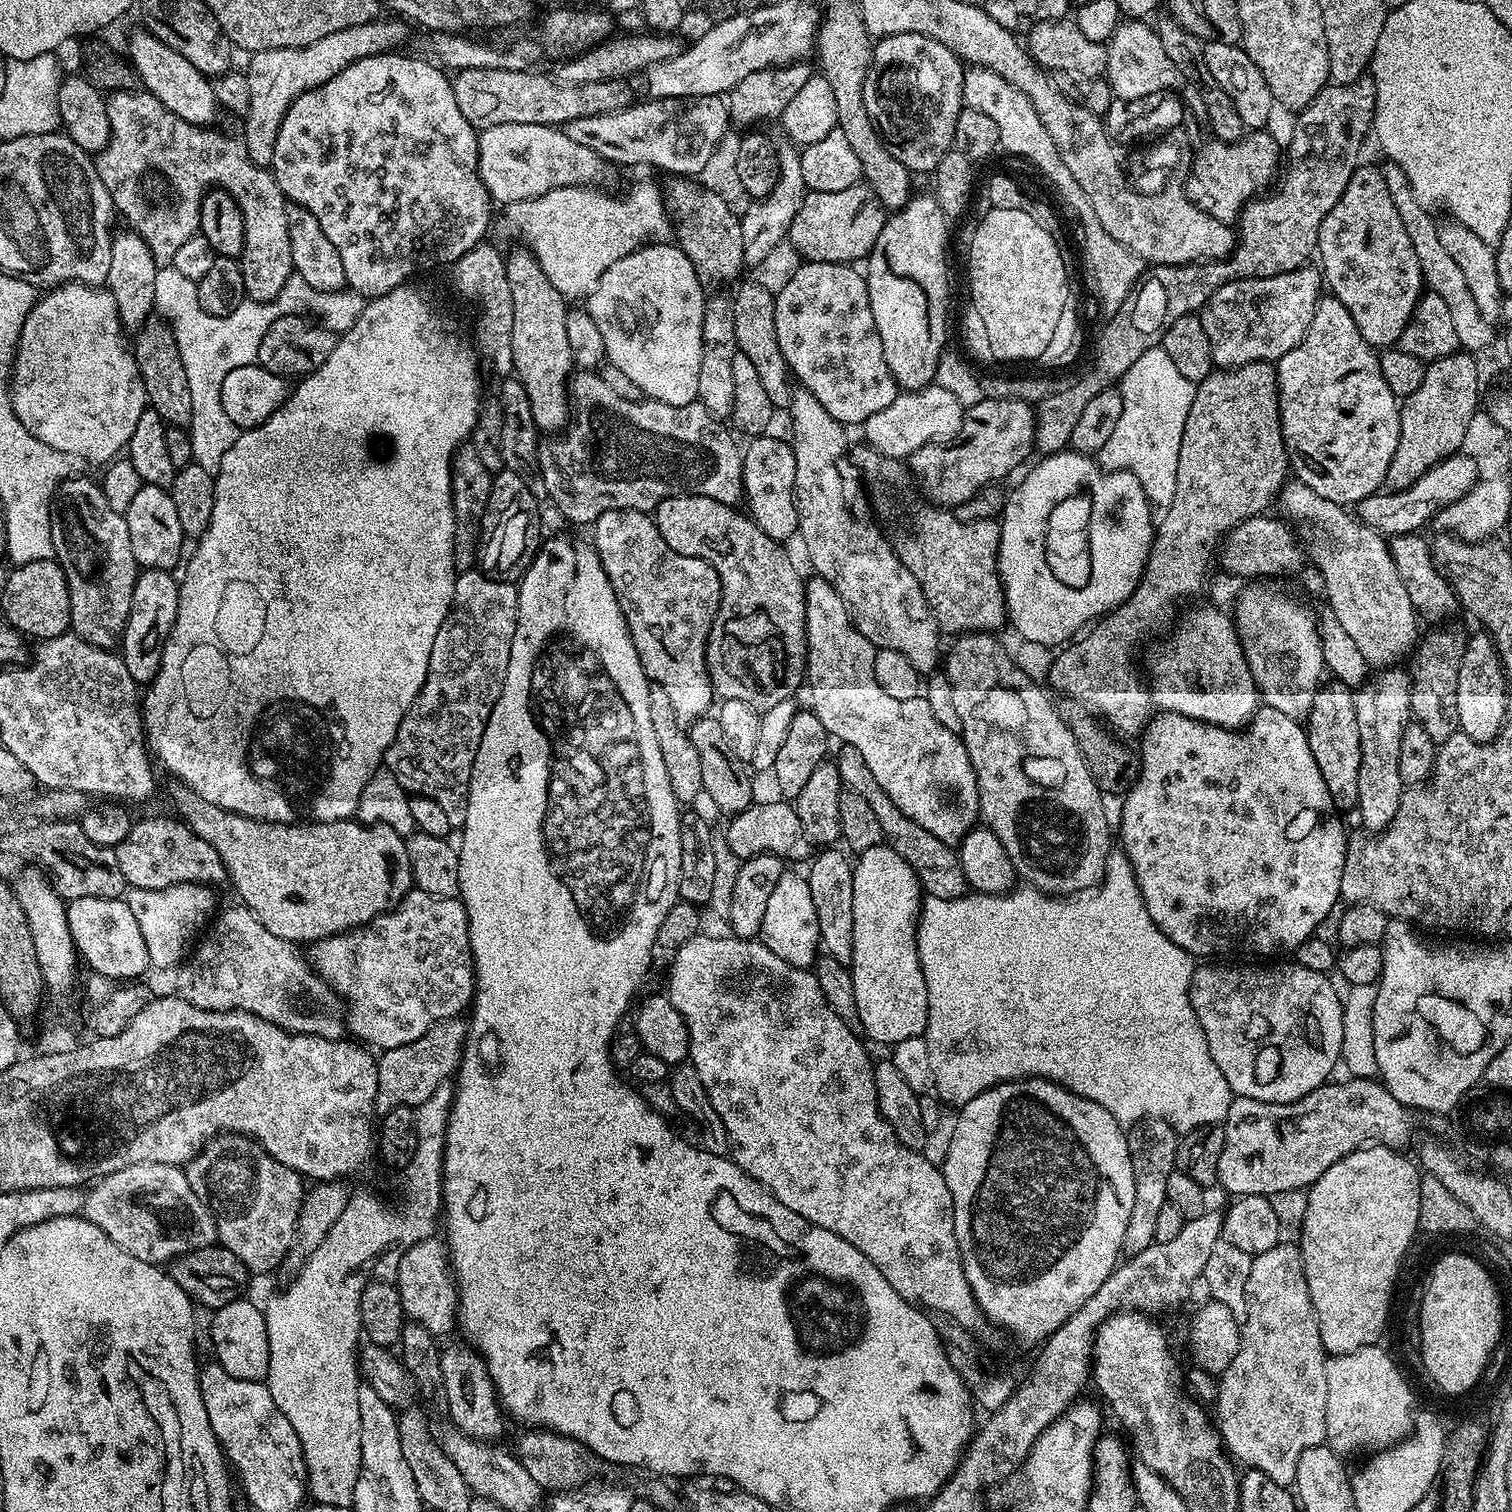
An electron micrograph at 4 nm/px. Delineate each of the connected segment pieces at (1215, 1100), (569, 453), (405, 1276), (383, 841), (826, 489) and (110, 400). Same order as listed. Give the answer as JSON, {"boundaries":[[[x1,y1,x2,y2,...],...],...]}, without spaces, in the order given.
{"boundaries":[[[1123,850,1109,851,1104,874,1099,886,1075,894,1049,894,1031,886,1016,886,999,896,972,892,959,896,956,900,934,898,930,895,923,897,916,928,918,958,921,960,929,998,929,1016,926,1018,923,1037,930,1049,934,1092,935,1095,940,1095,942,1103,953,1104,953,1109,959,1110,966,1102,996,1084,1038,1076,1041,1080,1052,1080,1055,1084,1061,1084,1066,1090,1082,1098,1098,1102,1102,1110,1110,1110,1110,1114,1114,1114,1121,1126,1158,1118,1165,1120,1177,1133,1183,1134,1207,1124,1223,1125,1234,1094,1222,1070,1218,1070,1218,1062,1214,1062,1210,1054,1206,1034,1190,1002,1188,985,1192,983,1194,958,1189,952,1182,950,1182,946,1174,946,1174,942,1170,942,1170,938,1166,938,1166,934,1162,934,1162,930,1158,930,1158,926,1150,918,1136,875]],[[580,370,571,377,570,380,570,419,568,427,563,429,559,434,553,435,551,438,539,445,538,459,540,461,539,476,544,480,544,490,547,499,552,499,556,503,556,508,568,520,573,520,576,524,591,525,606,510,618,510,619,508,632,508,635,512,651,513,659,506,662,501,671,496,705,496,706,498,714,498,723,504,739,505,745,499,744,483,742,482,742,466,744,458,742,455,741,445,736,445,736,440,723,428,721,421,715,416,711,416,704,405,697,402,695,404,687,404,686,406,670,406,663,404,657,400,641,398,639,400,627,400,621,398,618,394,614,394,614,390,610,390,610,386,606,386,606,382,602,382,602,378,592,370]],[[427,1236,404,1252,394,1283,402,1298,405,1317,428,1328,433,1336,443,1338,458,1320,458,1289,448,1259,448,1245,438,1236]],[[173,783,172,800,176,803,179,817,198,838,210,842,218,850,224,869,228,872,230,884,236,887,243,907,250,909,278,938,297,946,308,946,317,940,324,940,339,932,349,932,351,928,361,928,384,912,391,912,408,892,414,881,410,854,405,837,393,828,369,826,355,819,334,822,281,822,272,824,266,818,243,816,228,812,214,802,199,796,193,788]],[[797,387,792,394,792,401,786,410,786,416,792,419,792,436,790,443,794,454,794,486,796,487,796,509,798,510,799,539,804,539,804,548,808,551,808,560,812,563,812,572,820,576,846,602,852,613,852,623,864,637,876,645,877,649,898,650,898,654,906,654,910,666,921,674,933,673,938,666,940,652,940,636,942,629,936,623,934,614,918,586,918,578,902,566,898,554,888,544,879,523,874,519,869,497,862,487,861,481,855,475,843,476,836,469,840,455,847,453,850,448,845,425,834,419,826,406,814,398,804,387]],[[62,284,51,289,49,296,41,295,36,305,30,310,26,322,22,326,20,342,16,355,12,357,12,374,10,377,10,391,12,394,12,405,18,414,18,418,38,439,49,444,51,448,62,450,73,458,81,456,92,464,107,465,117,459,127,449,130,442,130,434,134,434,134,426,138,426,138,418,142,418,145,408,149,407,148,395,144,389,144,383,140,377,140,368,136,364,133,349,124,341,126,329,120,322,120,311,116,305,111,291,104,286,93,286,91,284]]]}

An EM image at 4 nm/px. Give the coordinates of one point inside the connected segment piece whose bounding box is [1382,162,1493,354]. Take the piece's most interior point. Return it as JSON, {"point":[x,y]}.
{"point":[1441,275]}

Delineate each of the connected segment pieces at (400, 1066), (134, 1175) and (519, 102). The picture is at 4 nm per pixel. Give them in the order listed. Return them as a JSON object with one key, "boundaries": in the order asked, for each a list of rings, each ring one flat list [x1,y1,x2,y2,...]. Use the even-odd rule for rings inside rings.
{"boundaries":[[[463,1017,443,1019,430,1026,422,1038,406,1042,406,1046,385,1048,378,1056,377,1113,383,1114,391,1108,415,1106,426,1102,444,1080,451,1079,459,1068,464,1042,467,1036,467,1021]],[[154,1162,135,1164,99,1177,92,1187,84,1197,83,1215,142,1262,164,1266,182,1254,217,1243,212,1211,194,1194,183,1167]],[[462,68,451,77,455,101,462,110,463,117,477,130,490,126,502,126,510,122,519,124,550,124,563,126,571,119,586,115,606,114,620,111,633,103,634,97,628,89,628,80,617,78,602,82,586,82,585,84,560,84,551,75,543,76,537,70,519,72,518,70,502,70,501,68]]]}

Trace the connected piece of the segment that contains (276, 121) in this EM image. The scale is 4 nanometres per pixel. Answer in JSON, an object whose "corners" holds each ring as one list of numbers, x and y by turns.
{"corners":[[381,18,366,22,366,26,350,26,350,30,334,30,329,37,322,38,310,46,301,48,279,48,253,52,247,57,246,79,250,86,250,106,243,121,242,139,248,156,255,164,271,165,274,158,274,142,282,126,282,118,294,100,304,92,314,90,330,78,334,78,346,66,367,56,379,56,380,53,399,49,400,43,408,36,409,25,403,19]]}

